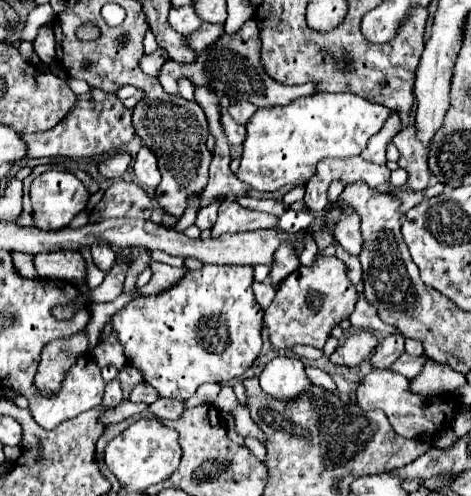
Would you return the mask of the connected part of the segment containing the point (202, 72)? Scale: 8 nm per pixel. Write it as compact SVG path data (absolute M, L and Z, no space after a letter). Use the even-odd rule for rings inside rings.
M247 20L239 28L239 34L223 34L223 38L219 38L219 42L215 42L215 46L211 46L211 50L199 52L199 58L195 62L191 62L191 66L179 66L179 62L167 60L159 74L159 82L161 82L163 90L167 94L179 94L177 92L179 78L187 78L193 86L211 86L217 94L229 96L231 100L241 100L241 98L251 100L259 108L261 106L265 106L265 108L285 106L301 96L315 94L311 84L283 86L283 84L275 82L271 76L267 76L267 72L261 64L261 38L259 38L255 20ZM219 54L223 60L219 60Z

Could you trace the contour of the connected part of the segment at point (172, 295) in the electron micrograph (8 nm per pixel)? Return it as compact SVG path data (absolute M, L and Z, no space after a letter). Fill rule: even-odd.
M205 264L173 288L127 304L111 324L129 366L137 368L161 398L177 400L187 400L205 382L225 384L241 376L263 344L263 310L257 306L251 284L251 266Z

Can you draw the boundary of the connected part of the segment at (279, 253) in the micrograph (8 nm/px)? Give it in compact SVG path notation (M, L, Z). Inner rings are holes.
M279 246L279 250L275 250L275 262L271 264L271 274L269 274L273 286L277 286L297 268L299 268L299 256L295 254L295 250L291 250L291 246Z

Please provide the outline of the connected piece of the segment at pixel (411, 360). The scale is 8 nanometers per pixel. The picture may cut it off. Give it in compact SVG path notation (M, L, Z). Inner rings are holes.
M403 354L403 356L399 356L393 364L391 364L391 372L397 372L397 374L403 374L405 378L415 378L419 372L421 372L421 368L423 368L423 364L425 364L425 356L409 356L409 354Z

